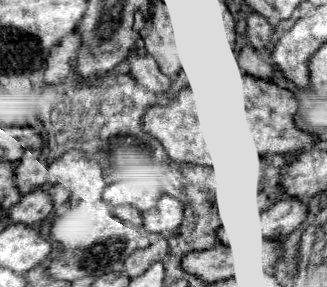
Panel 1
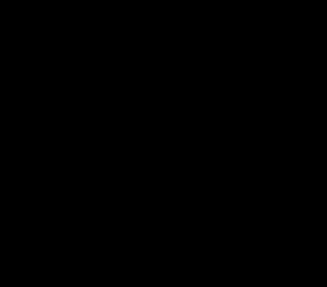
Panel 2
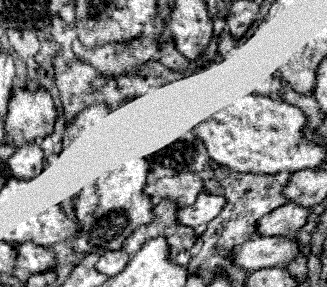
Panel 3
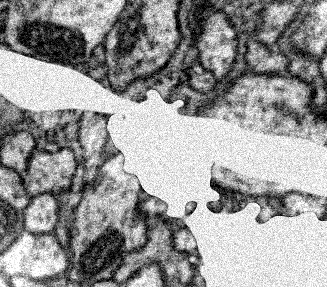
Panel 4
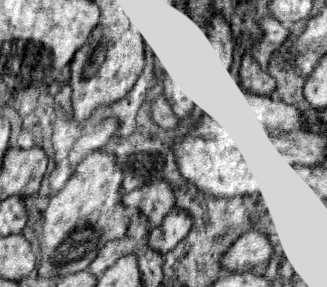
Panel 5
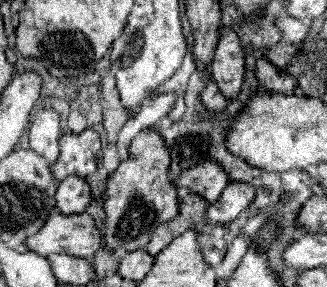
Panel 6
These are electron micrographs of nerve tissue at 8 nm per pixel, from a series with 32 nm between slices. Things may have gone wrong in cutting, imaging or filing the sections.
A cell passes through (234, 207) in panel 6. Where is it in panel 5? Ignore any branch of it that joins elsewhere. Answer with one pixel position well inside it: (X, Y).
(174, 229)

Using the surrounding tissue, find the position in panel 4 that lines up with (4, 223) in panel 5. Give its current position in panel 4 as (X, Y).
(38, 221)

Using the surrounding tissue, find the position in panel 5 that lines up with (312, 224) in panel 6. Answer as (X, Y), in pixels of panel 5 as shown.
(245, 263)

